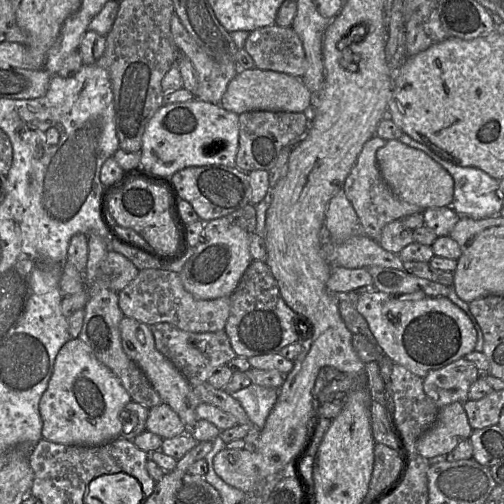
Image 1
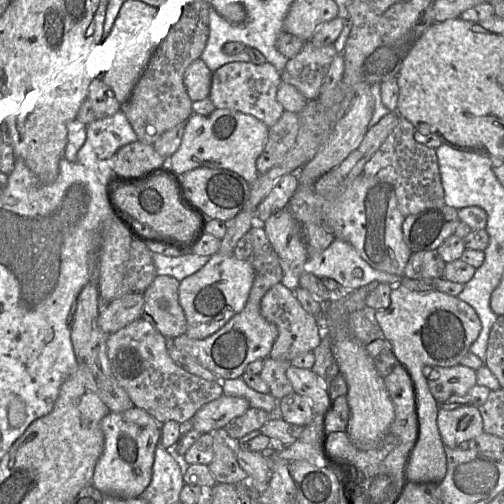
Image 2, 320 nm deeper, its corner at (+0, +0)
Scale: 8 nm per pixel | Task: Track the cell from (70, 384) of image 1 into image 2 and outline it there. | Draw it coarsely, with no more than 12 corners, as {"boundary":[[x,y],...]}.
{"boundary":[[136,406],[101,420],[92,485],[141,496],[160,425]]}

